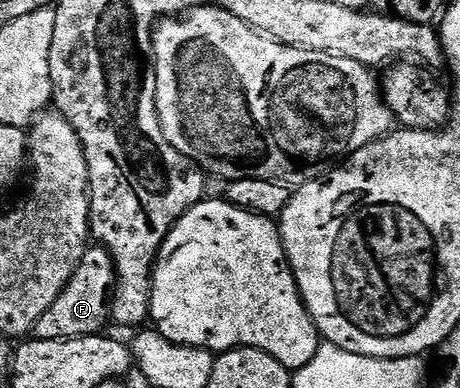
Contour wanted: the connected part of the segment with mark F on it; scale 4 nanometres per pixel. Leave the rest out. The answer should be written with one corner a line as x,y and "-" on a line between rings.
103,246
89,247
80,260
78,270
58,294
54,306
38,318
31,335
38,340
73,340
79,336
98,336
110,324
110,301
116,287
116,263

